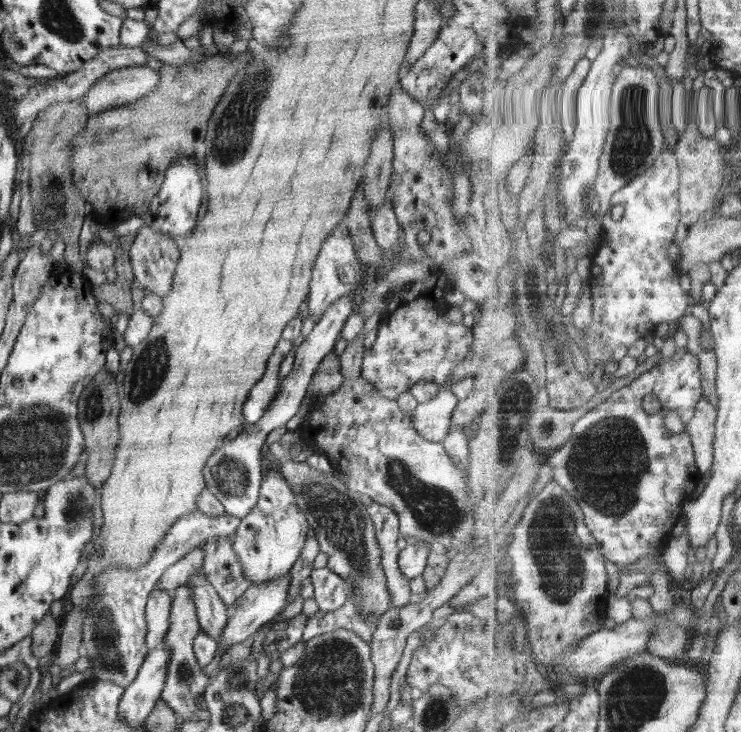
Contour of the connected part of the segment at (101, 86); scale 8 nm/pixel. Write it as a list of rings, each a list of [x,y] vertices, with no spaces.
[[[132,64],[129,67],[122,67],[102,75],[94,83],[94,86],[84,94],[84,97],[78,100],[85,107],[85,112],[92,115],[93,113],[100,113],[147,96],[154,91],[154,87],[158,83],[160,83],[160,72],[158,70],[150,68],[147,64]]]

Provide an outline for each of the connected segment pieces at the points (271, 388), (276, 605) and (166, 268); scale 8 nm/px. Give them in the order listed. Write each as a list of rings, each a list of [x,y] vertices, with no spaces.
[[[281,338],[278,345],[274,347],[264,375],[258,379],[257,384],[250,390],[248,400],[244,402],[242,409],[244,423],[249,423],[250,426],[256,424],[268,409],[268,405],[272,403],[281,382],[279,380],[280,364],[293,346],[293,342],[287,343]]]
[[[288,574],[286,577],[273,578],[272,581],[262,585],[251,585],[236,600],[236,603],[227,610],[228,624],[224,627],[224,631],[219,637],[219,642],[217,642],[217,646],[220,646],[224,653],[235,644],[248,640],[250,636],[256,634],[258,628],[270,623],[280,613],[280,610],[286,606],[289,580],[291,578],[289,578]]]
[[[145,224],[137,232],[129,253],[134,280],[142,284],[145,292],[160,295],[160,298],[168,294],[180,257],[173,236]]]

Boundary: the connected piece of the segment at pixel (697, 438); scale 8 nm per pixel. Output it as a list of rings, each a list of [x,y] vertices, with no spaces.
[[[702,400],[699,410],[692,422],[686,424],[686,430],[694,439],[697,461],[705,472],[712,470],[716,462],[717,424],[719,421],[719,405],[710,400]]]

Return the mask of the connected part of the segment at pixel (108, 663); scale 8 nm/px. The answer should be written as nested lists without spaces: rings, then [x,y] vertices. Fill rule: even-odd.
[[[198,510],[182,515],[164,533],[150,559],[136,569],[108,565],[103,572],[92,580],[91,600],[82,611],[82,652],[90,660],[92,681],[110,681],[122,688],[128,687],[136,679],[141,664],[144,663],[149,649],[146,645],[148,627],[145,607],[153,588],[168,566],[178,562],[182,556],[190,554],[196,546],[206,539],[218,535],[233,535],[241,519],[225,513],[222,516],[208,516]]]

